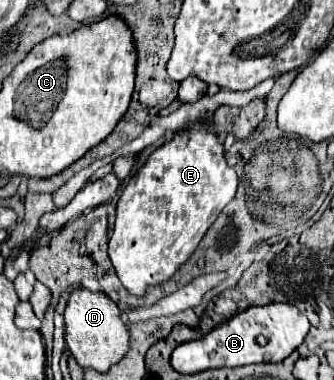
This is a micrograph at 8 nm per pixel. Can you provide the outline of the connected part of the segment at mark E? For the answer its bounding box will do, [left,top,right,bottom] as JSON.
[108,116,238,296]

